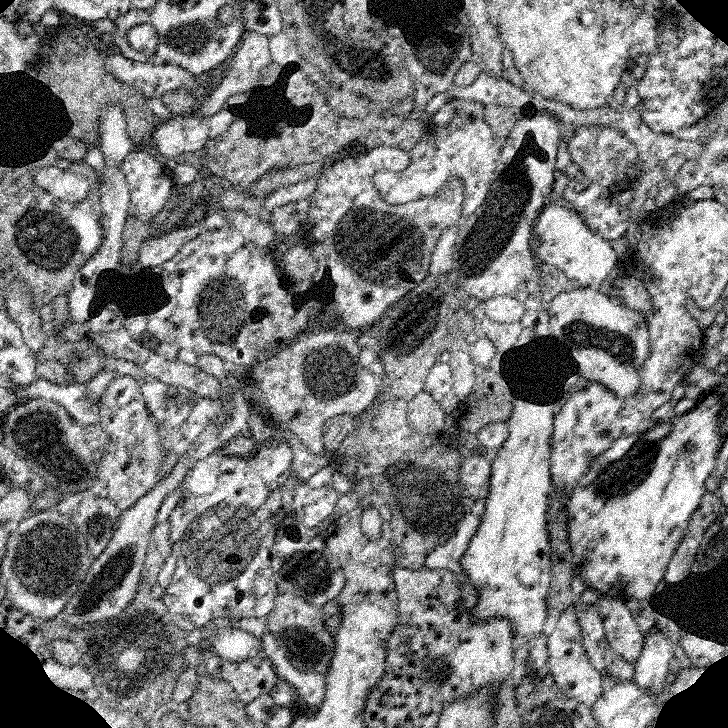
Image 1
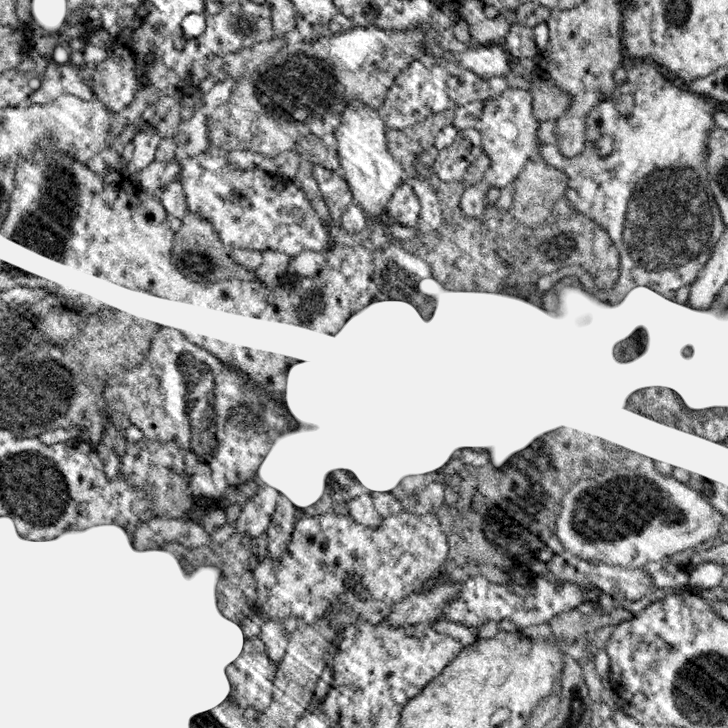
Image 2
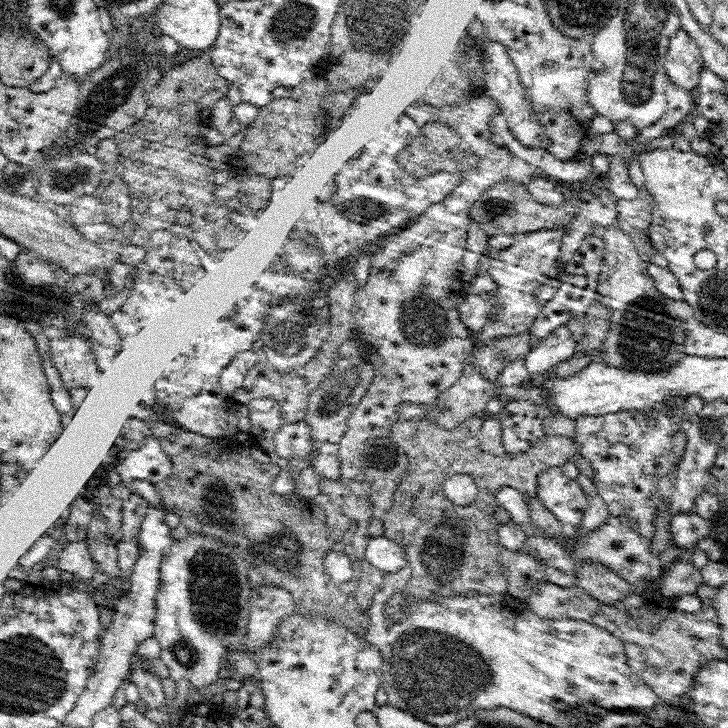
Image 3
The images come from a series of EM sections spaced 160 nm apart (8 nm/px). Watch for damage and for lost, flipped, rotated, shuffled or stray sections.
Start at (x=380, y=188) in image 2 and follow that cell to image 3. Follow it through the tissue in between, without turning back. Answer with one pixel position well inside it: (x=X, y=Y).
(x=600, y=389)

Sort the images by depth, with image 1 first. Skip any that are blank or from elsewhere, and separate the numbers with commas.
1, 3, 2

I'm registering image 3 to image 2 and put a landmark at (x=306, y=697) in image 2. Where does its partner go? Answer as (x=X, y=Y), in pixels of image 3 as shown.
(x=56, y=261)

